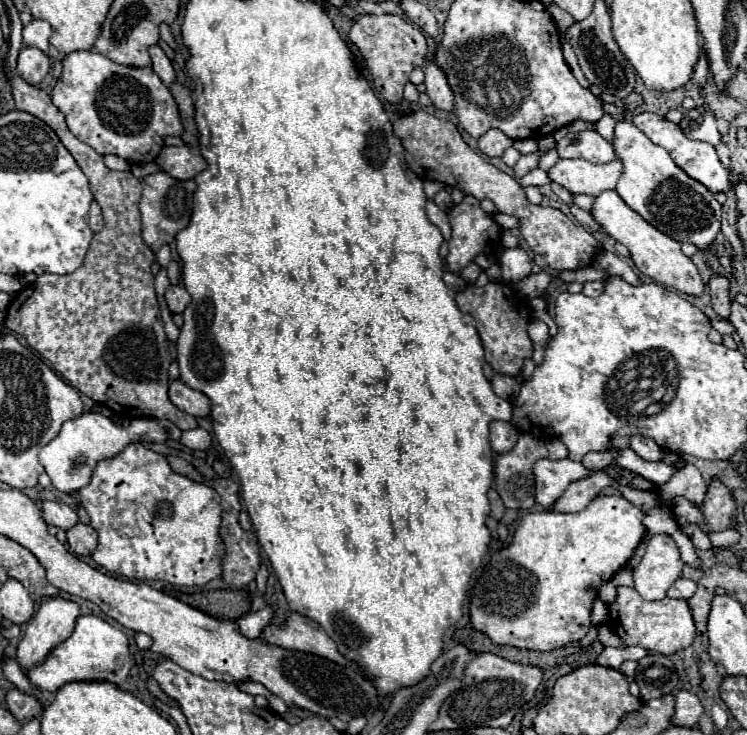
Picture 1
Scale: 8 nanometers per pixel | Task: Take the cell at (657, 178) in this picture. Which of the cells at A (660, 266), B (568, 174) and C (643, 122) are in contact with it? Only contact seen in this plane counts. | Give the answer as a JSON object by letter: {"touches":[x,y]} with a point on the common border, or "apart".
{"A":{"touches":[645,219]},"B":{"touches":[621,171]},"C":{"touches":[670,156]}}

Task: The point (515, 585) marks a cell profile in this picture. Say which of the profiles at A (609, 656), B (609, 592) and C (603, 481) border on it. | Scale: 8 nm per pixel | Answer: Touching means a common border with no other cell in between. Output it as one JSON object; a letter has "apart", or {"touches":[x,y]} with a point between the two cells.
{"A":"apart","B":{"touches":[600,586]},"C":{"touches":[574,512]}}

